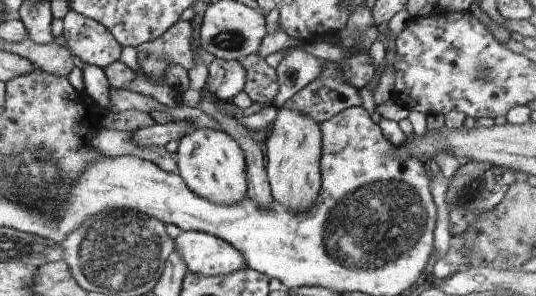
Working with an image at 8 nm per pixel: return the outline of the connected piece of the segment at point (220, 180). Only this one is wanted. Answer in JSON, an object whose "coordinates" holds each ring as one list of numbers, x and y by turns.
{"coordinates":[[192,129,178,141,177,165,186,185,200,197,215,204,232,205,247,197,244,151,240,144,222,130]]}

